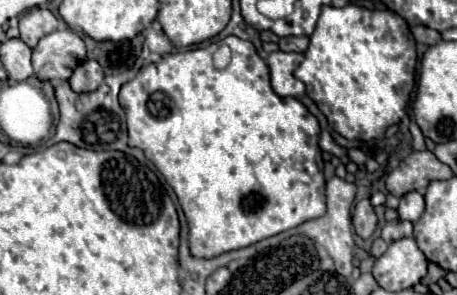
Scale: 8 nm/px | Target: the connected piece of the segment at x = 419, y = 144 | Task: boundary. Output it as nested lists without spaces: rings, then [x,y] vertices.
[[[411,120],[409,130],[412,135],[412,145],[414,150],[425,150],[425,137],[422,135],[420,128]]]

